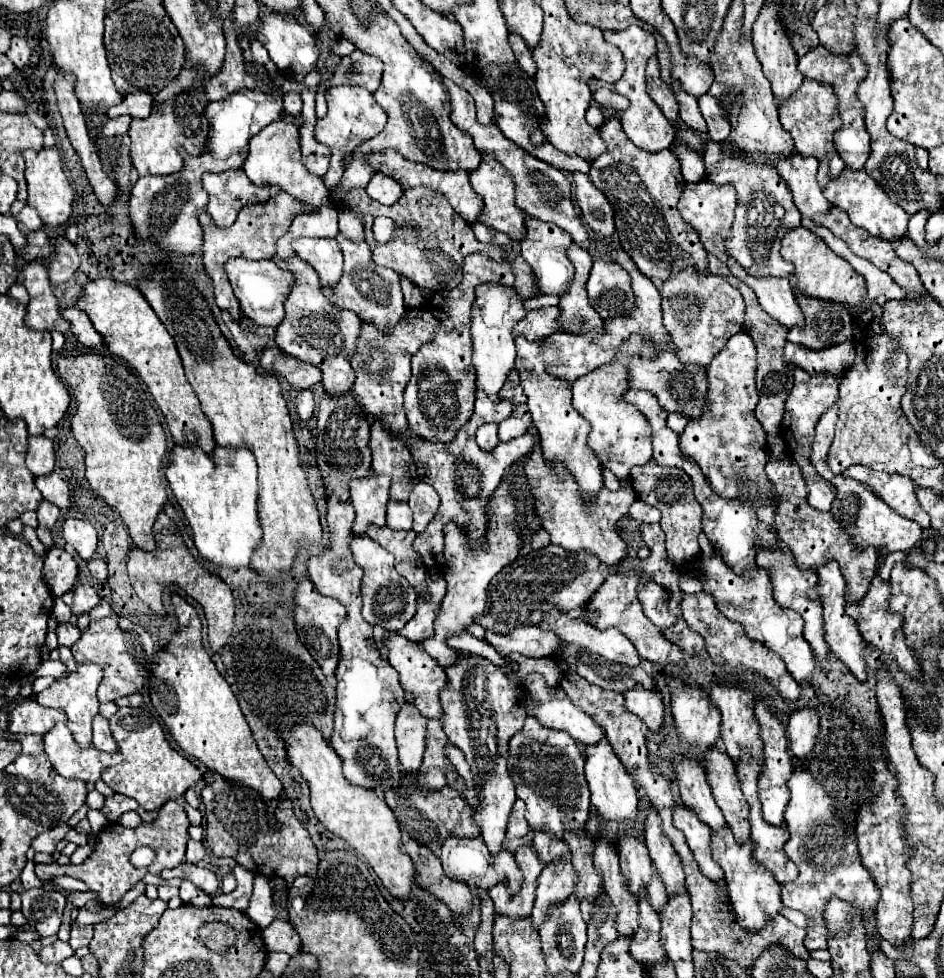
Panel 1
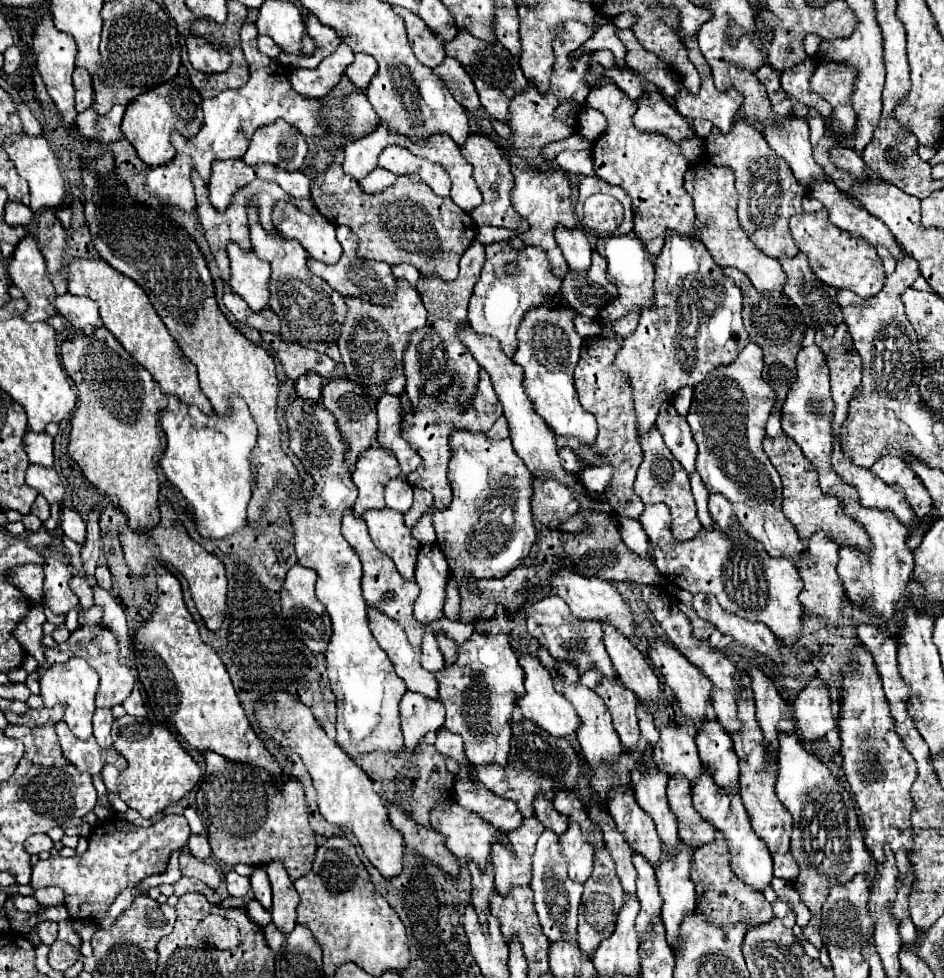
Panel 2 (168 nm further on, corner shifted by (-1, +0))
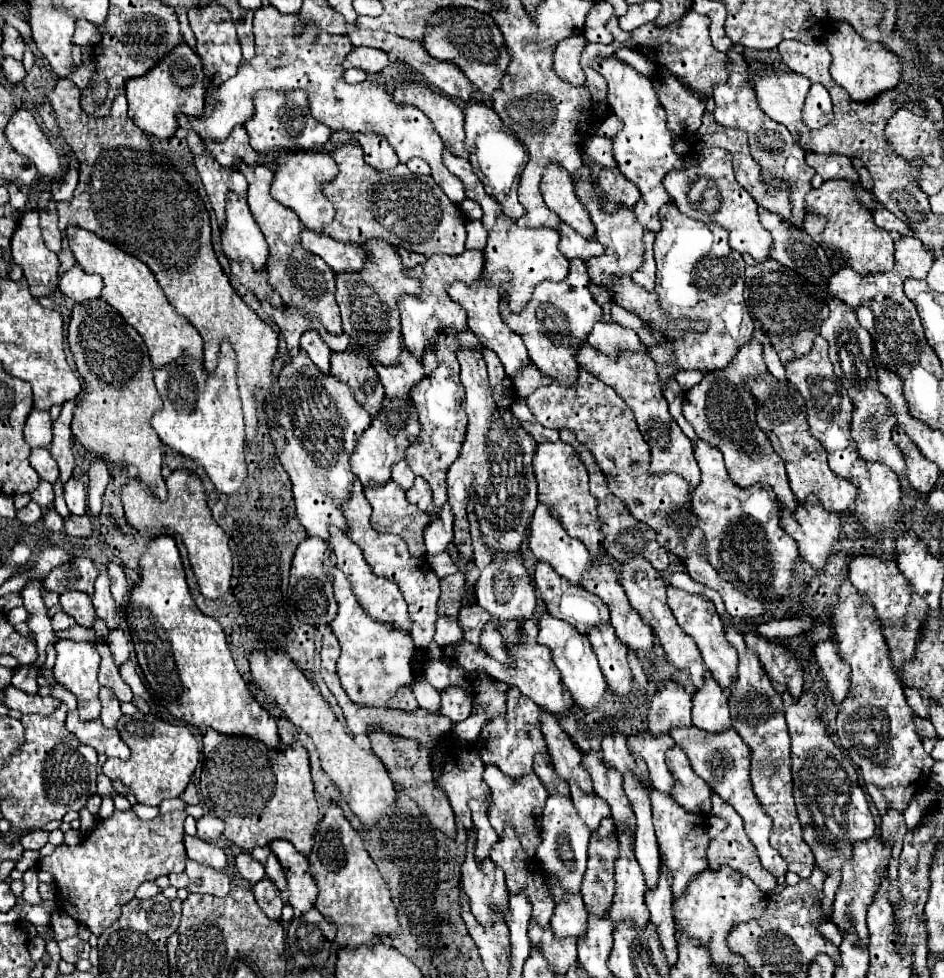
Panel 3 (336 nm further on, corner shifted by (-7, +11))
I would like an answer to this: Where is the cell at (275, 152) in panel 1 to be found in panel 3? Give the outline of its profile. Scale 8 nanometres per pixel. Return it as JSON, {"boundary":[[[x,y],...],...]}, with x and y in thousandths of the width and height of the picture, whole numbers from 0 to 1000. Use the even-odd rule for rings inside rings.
{"boundary":[[[276,92],[268,98],[270,115],[260,125],[264,143],[268,153],[272,155],[293,155],[293,153],[334,153],[340,151],[349,139],[351,131],[346,127],[336,125],[327,112],[327,100],[321,92],[308,94],[291,94]]]}

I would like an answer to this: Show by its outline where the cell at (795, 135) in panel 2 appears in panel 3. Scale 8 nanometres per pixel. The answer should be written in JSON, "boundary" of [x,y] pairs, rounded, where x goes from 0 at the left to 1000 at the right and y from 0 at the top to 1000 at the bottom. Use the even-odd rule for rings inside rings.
{"boundary":[[[808,67],[806,72],[800,74],[800,94],[802,94],[802,104],[804,104],[804,110],[815,119],[819,121],[821,125],[834,129],[834,133],[838,135],[838,139],[844,143],[844,147],[853,153],[853,155],[859,155],[857,151],[857,137],[859,133],[851,127],[851,121],[849,121],[849,115],[851,115],[851,104],[853,104],[853,98],[859,90],[859,84],[844,76],[844,74],[829,74],[829,72],[823,72],[823,70],[813,70]]]}

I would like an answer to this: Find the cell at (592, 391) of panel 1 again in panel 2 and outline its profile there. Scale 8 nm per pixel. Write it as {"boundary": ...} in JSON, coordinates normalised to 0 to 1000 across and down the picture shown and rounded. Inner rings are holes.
{"boundary":[[[704,240],[700,261],[694,265],[694,318],[679,320],[675,336],[660,347],[649,375],[666,385],[671,400],[675,447],[685,445],[700,412],[726,394],[740,394],[751,379],[774,371],[793,351],[785,324],[787,302],[776,285],[764,281],[747,251],[736,242]]]}

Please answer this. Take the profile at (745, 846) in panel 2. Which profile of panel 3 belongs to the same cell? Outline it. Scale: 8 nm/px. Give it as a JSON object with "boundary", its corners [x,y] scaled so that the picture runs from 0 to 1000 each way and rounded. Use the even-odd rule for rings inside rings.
{"boundary":[[[738,742],[711,744],[709,753],[715,757],[715,761],[719,761],[728,769],[736,791],[743,793],[753,804],[753,808],[760,810],[768,820],[772,820],[781,828],[781,832],[787,836],[789,851],[791,851],[793,859],[798,861],[798,865],[802,867],[802,873],[806,877],[808,888],[813,888],[819,896],[829,896],[834,892],[834,883],[825,875],[825,871],[815,863],[815,853],[817,853],[819,840],[808,830],[808,826],[806,826],[806,822],[796,806],[796,800],[793,800],[796,769],[791,767],[791,761],[785,757],[785,753],[774,744],[768,748],[749,748],[749,746],[743,746]]]}

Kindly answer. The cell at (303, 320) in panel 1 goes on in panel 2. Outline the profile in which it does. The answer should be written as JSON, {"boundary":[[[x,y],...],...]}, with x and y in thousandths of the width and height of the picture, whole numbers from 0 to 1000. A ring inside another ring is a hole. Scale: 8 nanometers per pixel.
{"boundary":[[[270,206],[264,208],[262,218],[264,218],[264,230],[266,230],[268,257],[279,267],[285,267],[287,275],[289,275],[287,287],[285,287],[285,296],[287,296],[285,314],[298,326],[298,345],[300,345],[300,349],[304,349],[304,351],[313,349],[319,355],[334,357],[338,361],[349,363],[355,371],[361,371],[361,361],[359,361],[359,355],[357,355],[357,347],[361,343],[361,332],[368,324],[365,304],[361,300],[353,298],[342,285],[336,285],[336,281],[332,281],[327,277],[327,273],[325,273],[327,259],[315,246],[306,246],[306,244],[298,242],[296,238],[285,240],[276,234],[274,224],[272,224]]]}

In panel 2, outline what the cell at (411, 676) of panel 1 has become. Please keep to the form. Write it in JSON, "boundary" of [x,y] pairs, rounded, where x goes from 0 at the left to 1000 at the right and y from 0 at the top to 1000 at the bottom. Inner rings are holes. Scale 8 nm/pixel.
{"boundary":[[[391,623],[389,627],[391,627],[393,647],[412,670],[418,682],[418,688],[429,696],[431,704],[446,709],[454,715],[463,715],[465,698],[459,686],[452,686],[446,682],[446,676],[444,676],[446,662],[433,657],[427,641],[421,635],[412,633],[410,629],[404,629],[404,625]]]}

